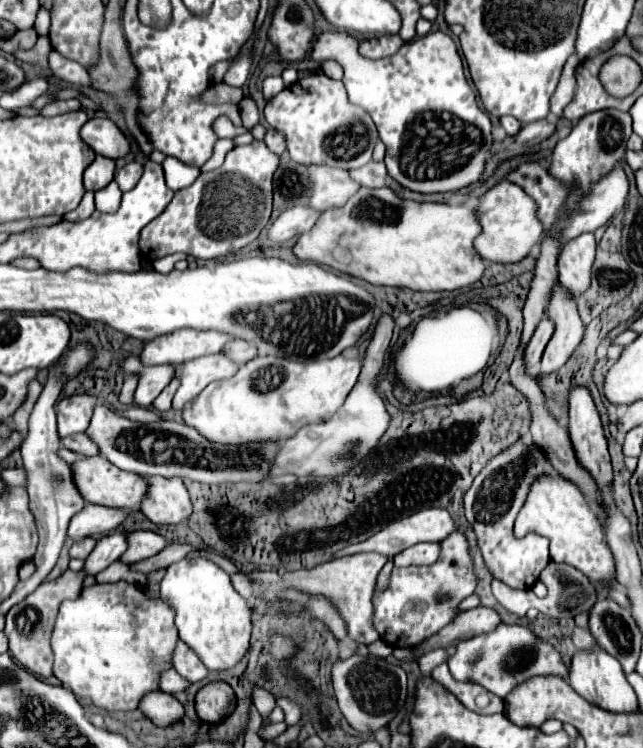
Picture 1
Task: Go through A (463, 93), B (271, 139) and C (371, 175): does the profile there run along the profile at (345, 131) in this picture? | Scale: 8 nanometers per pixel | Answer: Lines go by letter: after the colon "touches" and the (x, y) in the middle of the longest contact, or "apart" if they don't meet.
A: touches (362, 107)
B: touches (283, 136)
C: touches (361, 165)

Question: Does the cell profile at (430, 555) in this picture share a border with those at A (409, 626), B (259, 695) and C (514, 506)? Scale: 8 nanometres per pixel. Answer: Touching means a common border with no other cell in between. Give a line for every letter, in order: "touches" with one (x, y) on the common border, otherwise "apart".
A: touches (422, 564)
B: apart
C: apart

